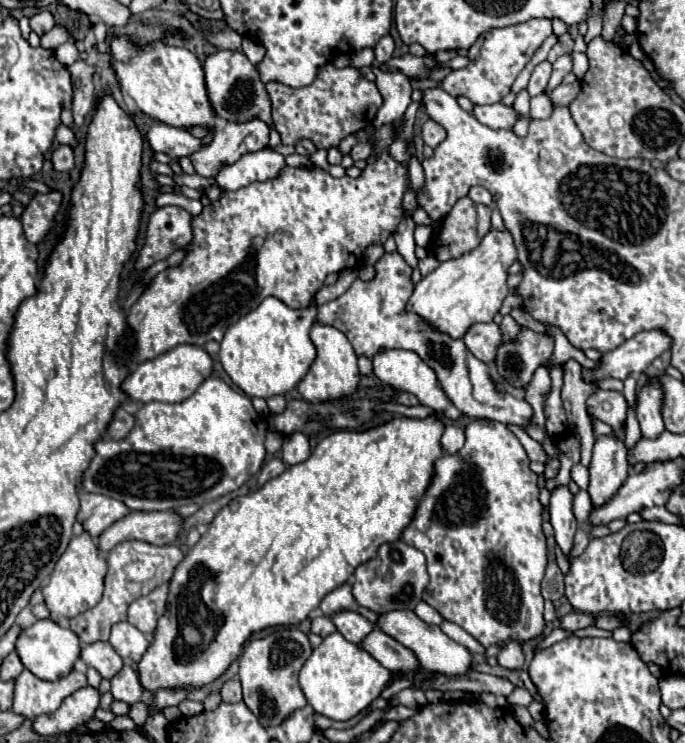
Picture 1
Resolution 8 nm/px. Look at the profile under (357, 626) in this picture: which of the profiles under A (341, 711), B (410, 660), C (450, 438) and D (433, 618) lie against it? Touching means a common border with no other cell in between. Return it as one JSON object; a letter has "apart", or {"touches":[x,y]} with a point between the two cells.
{"A":{"touches":[345,637]},"B":{"touches":[366,634]},"C":"apart","D":"apart"}

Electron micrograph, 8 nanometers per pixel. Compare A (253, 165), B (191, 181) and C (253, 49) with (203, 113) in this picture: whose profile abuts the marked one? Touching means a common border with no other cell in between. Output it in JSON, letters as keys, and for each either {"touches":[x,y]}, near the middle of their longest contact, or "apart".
{"A":"apart","B":"apart","C":"apart"}

